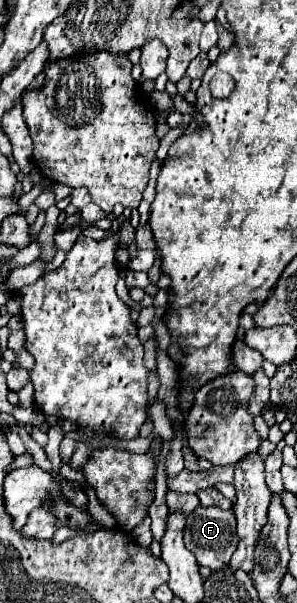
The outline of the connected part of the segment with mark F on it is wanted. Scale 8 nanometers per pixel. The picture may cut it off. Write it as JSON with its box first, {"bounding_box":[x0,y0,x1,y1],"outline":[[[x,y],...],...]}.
{"bounding_box":[184,506,236,568],"outline":[[[198,506],[190,514],[186,514],[186,528],[184,528],[184,544],[186,548],[196,556],[200,566],[208,568],[222,568],[226,562],[230,562],[234,550],[236,550],[236,518],[232,510],[222,510],[218,506]]]}

